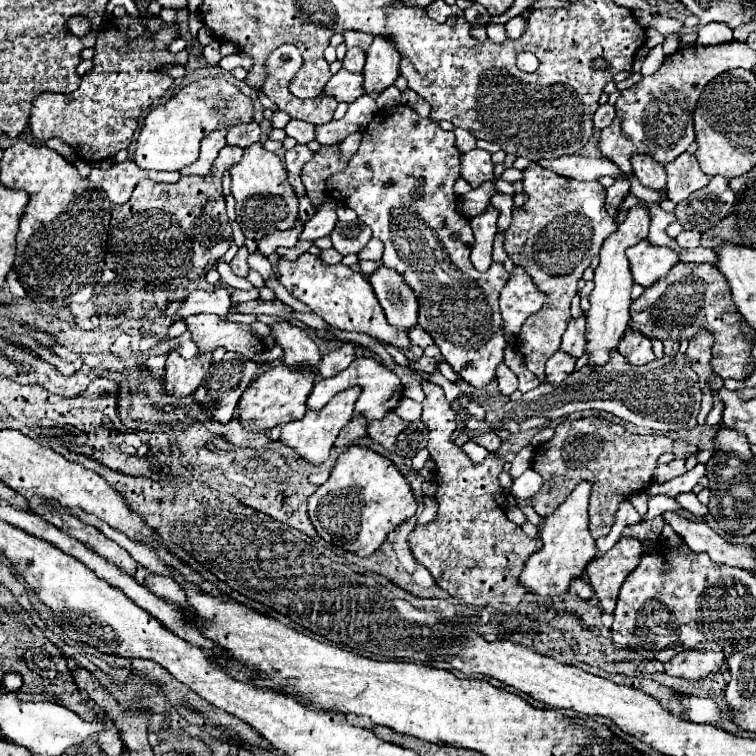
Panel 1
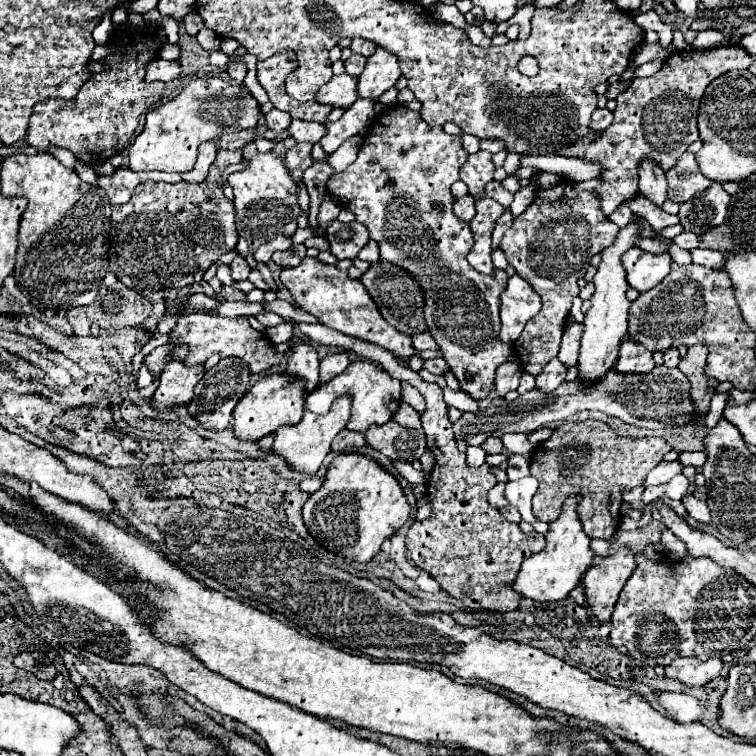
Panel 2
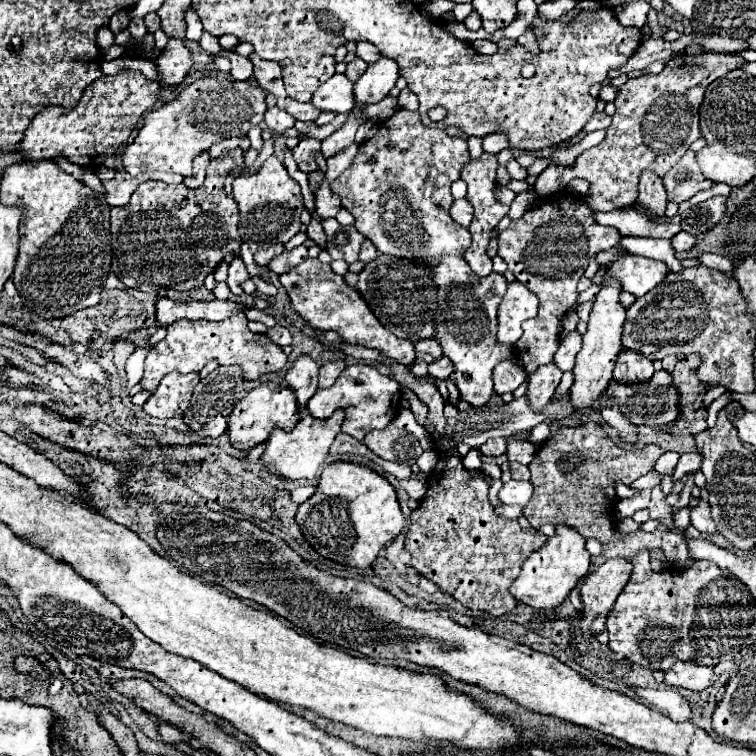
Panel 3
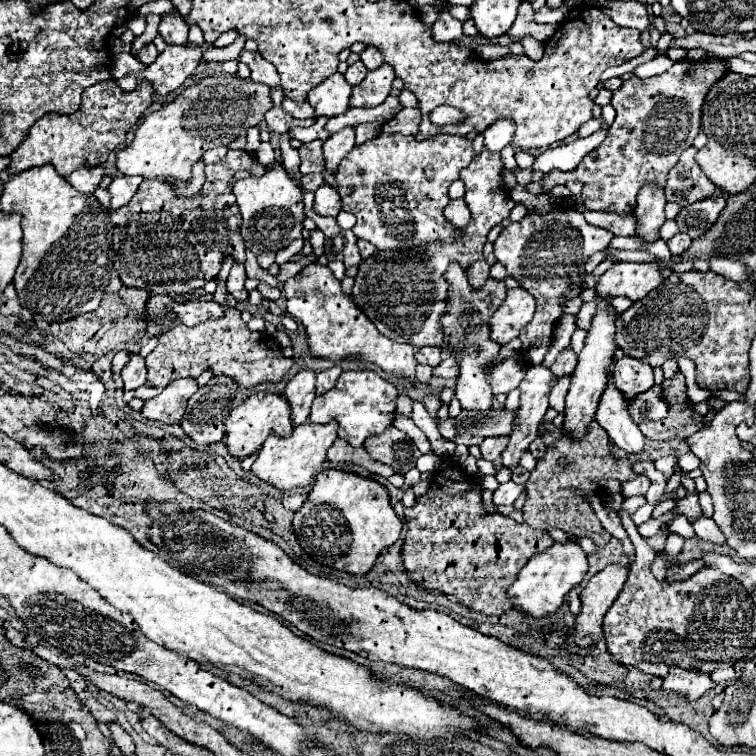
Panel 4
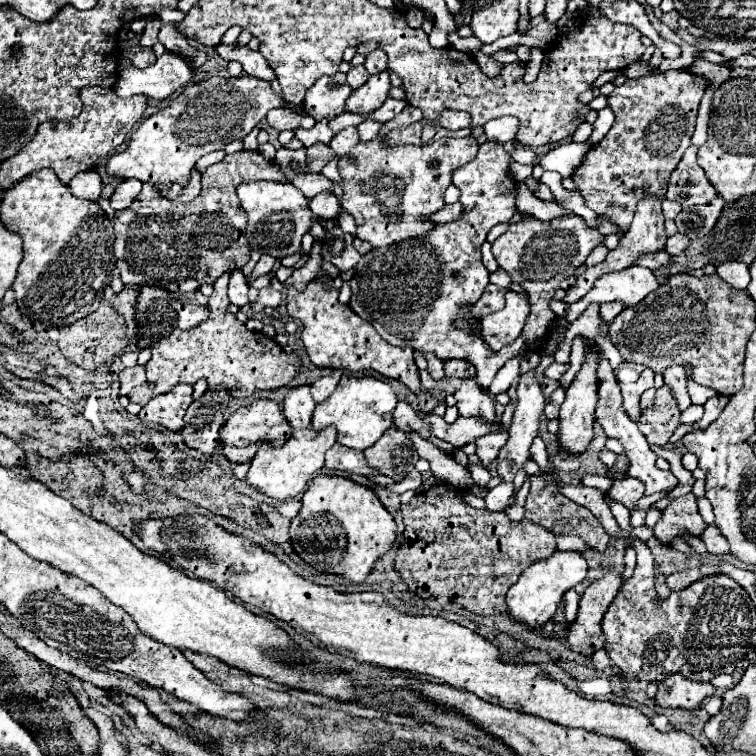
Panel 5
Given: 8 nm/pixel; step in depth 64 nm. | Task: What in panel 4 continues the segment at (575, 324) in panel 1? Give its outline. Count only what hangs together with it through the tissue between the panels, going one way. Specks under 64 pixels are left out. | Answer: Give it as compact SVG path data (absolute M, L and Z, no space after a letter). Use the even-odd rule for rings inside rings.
M568 346L568 348L564 348L564 350L558 354L556 362L552 364L552 372L556 372L556 376L572 374L572 372L574 372L574 366L576 366L576 360L578 360L576 352L572 350L572 346Z

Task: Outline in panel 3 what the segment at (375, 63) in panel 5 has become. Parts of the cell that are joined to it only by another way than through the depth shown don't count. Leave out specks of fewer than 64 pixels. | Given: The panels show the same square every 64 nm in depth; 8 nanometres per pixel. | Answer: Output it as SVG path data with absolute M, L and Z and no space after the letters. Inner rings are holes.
M358 42L356 44L356 56L358 58L362 58L364 62L376 62L378 60L378 56L380 56L380 52L378 52L378 48L374 46L374 44L368 44L368 42Z

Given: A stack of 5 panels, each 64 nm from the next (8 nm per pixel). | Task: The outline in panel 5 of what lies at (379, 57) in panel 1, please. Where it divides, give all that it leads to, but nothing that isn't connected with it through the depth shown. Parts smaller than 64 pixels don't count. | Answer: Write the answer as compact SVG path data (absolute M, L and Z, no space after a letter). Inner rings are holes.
M388 70L372 74L364 86L356 88L350 94L346 110L360 112L360 114L372 112L372 110L376 110L376 108L380 108L384 104L384 100L388 98L390 88L392 86L390 86L390 72Z

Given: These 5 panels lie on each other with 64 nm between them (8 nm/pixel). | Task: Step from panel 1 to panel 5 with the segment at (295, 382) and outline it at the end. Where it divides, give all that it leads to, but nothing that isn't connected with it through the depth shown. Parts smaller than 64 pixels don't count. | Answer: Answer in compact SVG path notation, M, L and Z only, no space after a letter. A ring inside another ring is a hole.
M258 398L252 404L238 408L228 418L224 428L220 430L220 444L222 444L222 452L226 454L226 458L232 464L240 464L240 462L252 460L254 452L258 452L262 442L272 442L274 446L280 446L290 438L290 434L292 434L292 428L288 424L288 420L284 420L282 406L278 402L274 402L274 400Z

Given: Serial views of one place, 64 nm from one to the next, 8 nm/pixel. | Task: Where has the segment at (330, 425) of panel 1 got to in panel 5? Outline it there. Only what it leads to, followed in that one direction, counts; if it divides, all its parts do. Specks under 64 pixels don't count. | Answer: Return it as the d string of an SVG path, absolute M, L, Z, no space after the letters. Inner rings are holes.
M312 426L298 428L292 432L290 440L284 442L282 446L262 444L262 448L252 458L252 466L246 474L246 480L260 492L276 498L278 502L298 496L308 488L314 474L320 472L320 468L324 466L324 454L334 442L336 442L336 428L332 426L324 430L314 430Z

